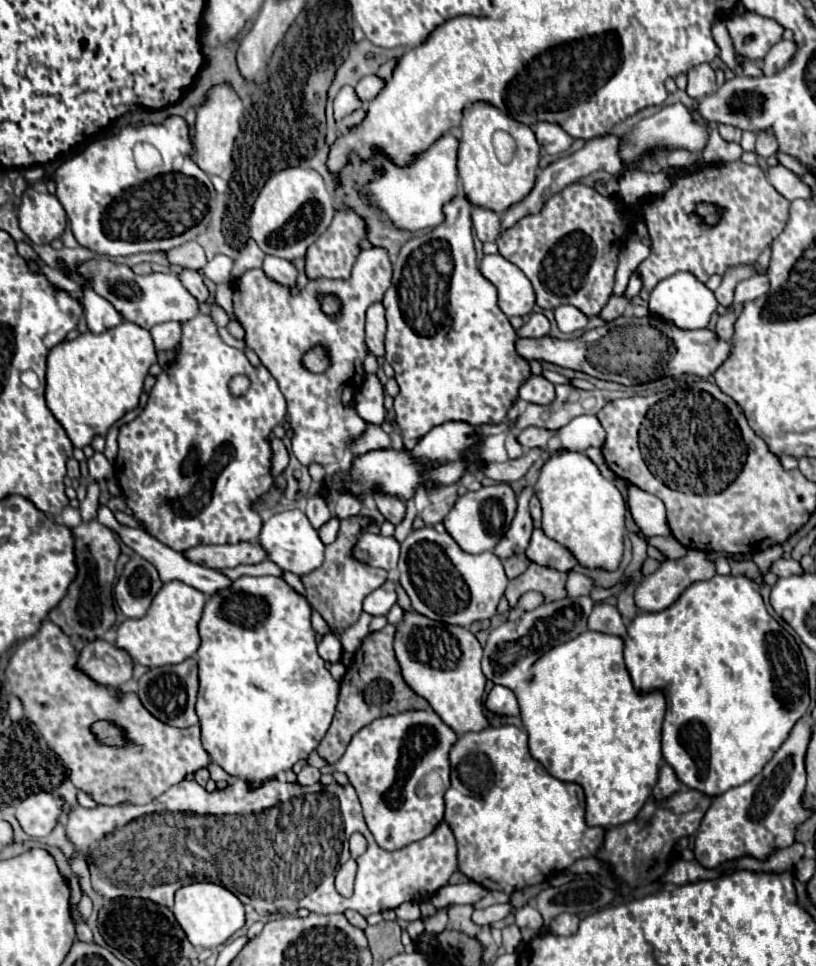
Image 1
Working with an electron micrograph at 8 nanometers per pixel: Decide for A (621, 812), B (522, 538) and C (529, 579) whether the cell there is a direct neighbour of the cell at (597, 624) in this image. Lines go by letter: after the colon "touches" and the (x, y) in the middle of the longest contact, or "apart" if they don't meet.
A: touches (605, 633)
B: apart
C: apart

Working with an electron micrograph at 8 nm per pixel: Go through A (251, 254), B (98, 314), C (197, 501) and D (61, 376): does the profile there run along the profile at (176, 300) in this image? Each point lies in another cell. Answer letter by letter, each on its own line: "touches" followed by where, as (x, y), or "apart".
A: apart
B: touches (109, 302)
C: touches (191, 317)
D: touches (137, 325)

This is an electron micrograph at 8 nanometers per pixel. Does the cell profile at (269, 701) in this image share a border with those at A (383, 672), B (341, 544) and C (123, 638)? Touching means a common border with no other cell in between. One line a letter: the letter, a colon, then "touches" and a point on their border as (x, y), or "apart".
A: touches (333, 716)
B: touches (309, 603)
C: touches (197, 626)

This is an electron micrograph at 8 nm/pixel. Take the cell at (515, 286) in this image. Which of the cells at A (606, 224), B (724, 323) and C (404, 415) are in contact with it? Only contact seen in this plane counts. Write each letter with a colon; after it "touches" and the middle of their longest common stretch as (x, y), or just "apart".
A: touches (522, 273)
B: apart
C: touches (494, 287)

